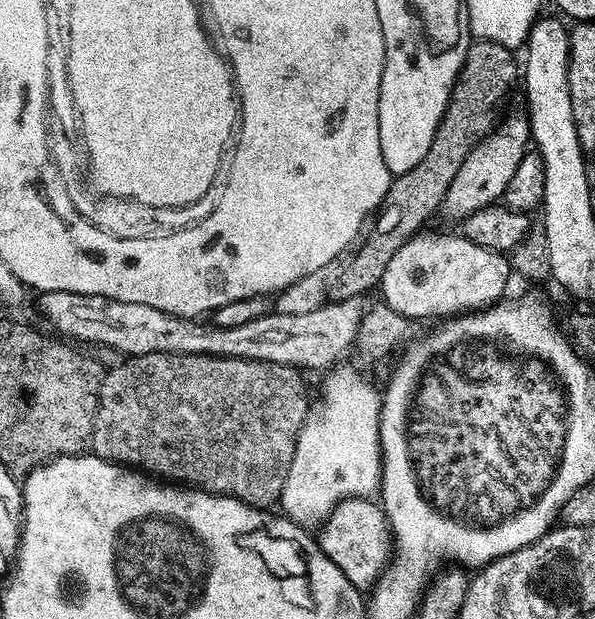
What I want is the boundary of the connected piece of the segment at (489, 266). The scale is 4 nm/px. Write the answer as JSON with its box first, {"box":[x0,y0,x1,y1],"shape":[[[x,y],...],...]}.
{"box":[378,231,513,319],"shape":[[[420,231],[410,237],[389,259],[378,288],[383,289],[382,304],[395,313],[414,317],[443,319],[464,311],[477,311],[504,296],[507,280],[513,277],[510,260],[496,249],[473,243],[462,232],[427,233]]]}

